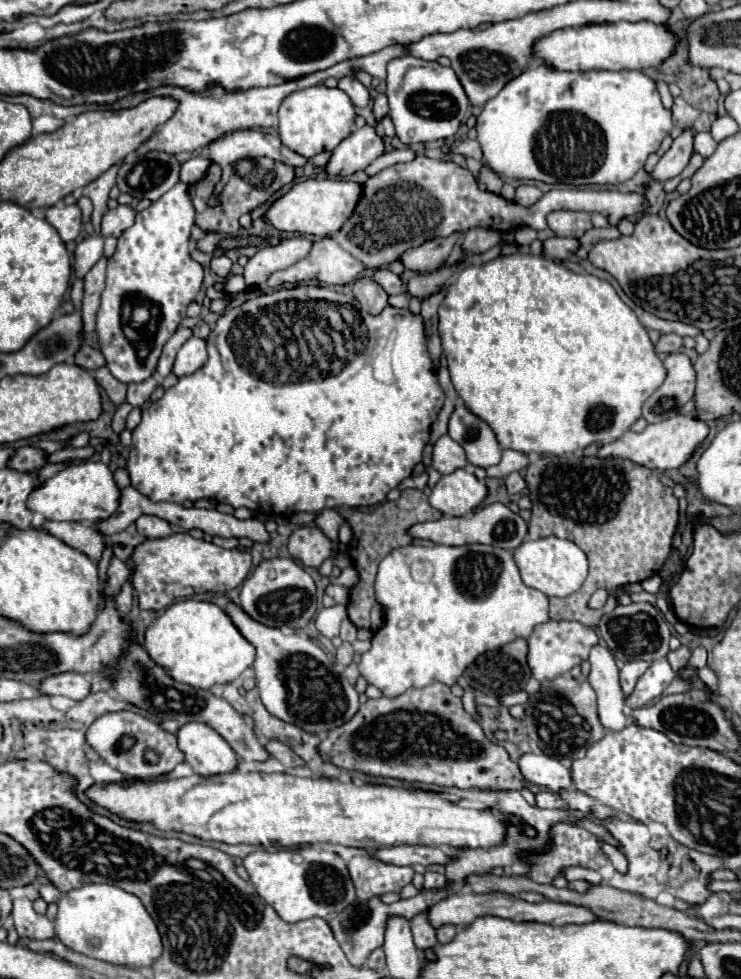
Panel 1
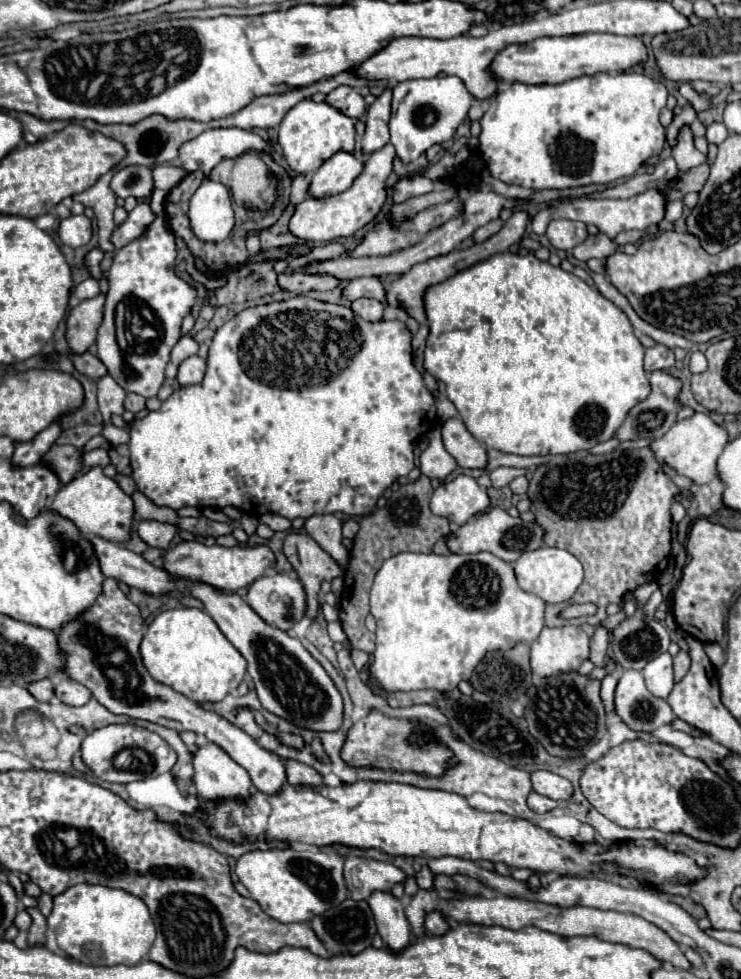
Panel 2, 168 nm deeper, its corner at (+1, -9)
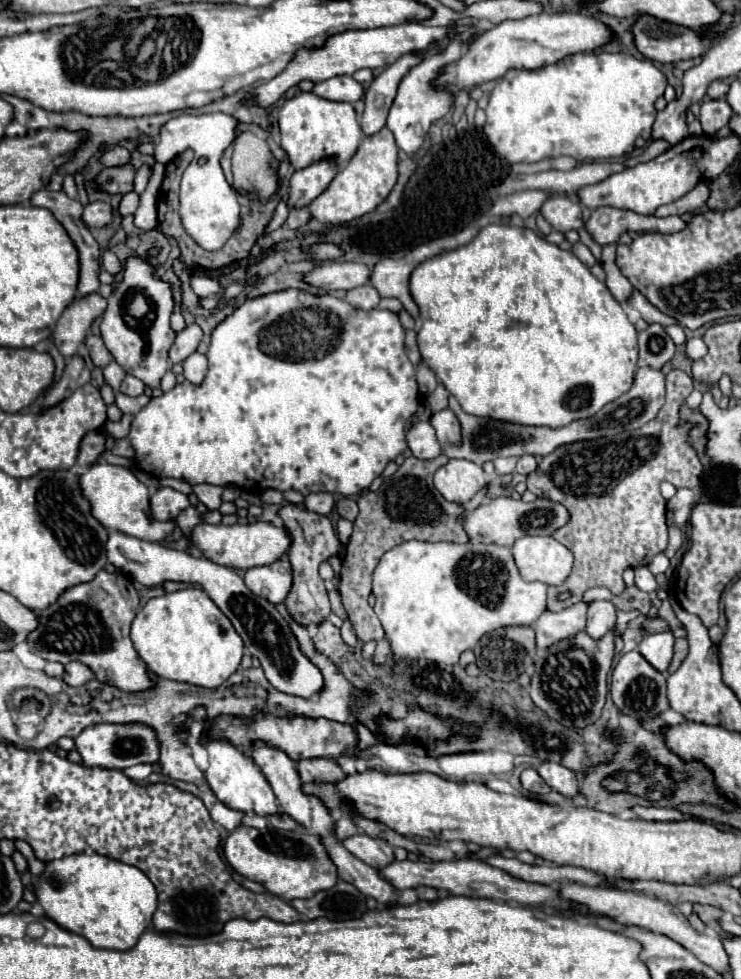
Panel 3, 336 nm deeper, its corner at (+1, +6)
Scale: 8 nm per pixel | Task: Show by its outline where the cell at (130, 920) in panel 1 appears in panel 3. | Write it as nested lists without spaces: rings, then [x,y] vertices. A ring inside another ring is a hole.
[[[77,853],[45,863],[35,897],[57,925],[87,937],[95,947],[115,951],[131,949],[141,933],[153,927],[151,917],[157,909],[157,891],[141,869],[99,853]]]

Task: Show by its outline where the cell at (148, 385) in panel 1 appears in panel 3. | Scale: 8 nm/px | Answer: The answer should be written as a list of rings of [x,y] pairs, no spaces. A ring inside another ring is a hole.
[[[127,375],[127,377],[123,379],[123,383],[121,383],[121,393],[129,395],[129,397],[139,397],[139,395],[143,395],[143,391],[145,391],[143,381],[139,381],[139,379],[133,377],[133,375]]]

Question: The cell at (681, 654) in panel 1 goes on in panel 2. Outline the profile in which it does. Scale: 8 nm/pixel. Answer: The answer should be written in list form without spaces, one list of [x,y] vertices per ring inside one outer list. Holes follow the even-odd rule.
[[[681,650],[681,652],[673,658],[673,668],[675,668],[675,680],[681,680],[681,678],[687,674],[687,668],[689,668],[689,654]]]

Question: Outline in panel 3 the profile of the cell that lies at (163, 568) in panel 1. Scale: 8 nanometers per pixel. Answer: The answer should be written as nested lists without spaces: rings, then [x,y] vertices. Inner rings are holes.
[[[255,521],[255,523],[235,523],[235,525],[209,525],[199,523],[193,529],[193,545],[213,563],[235,567],[235,569],[249,569],[257,565],[271,565],[277,561],[291,545],[291,535],[285,527],[275,527],[267,521]]]

